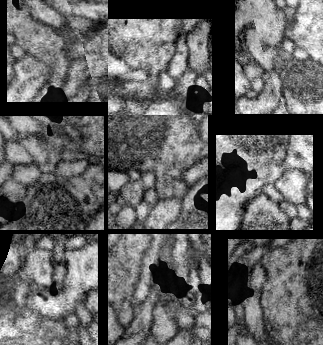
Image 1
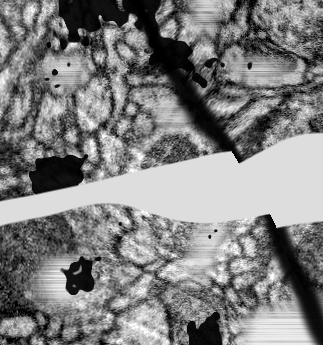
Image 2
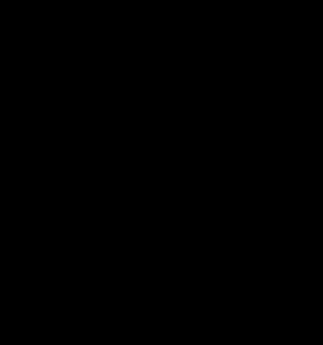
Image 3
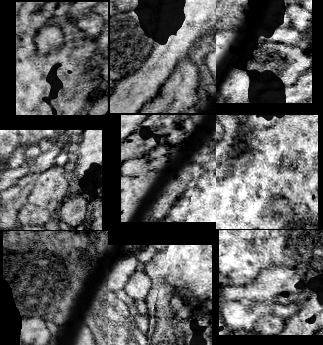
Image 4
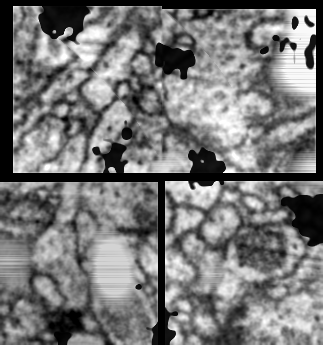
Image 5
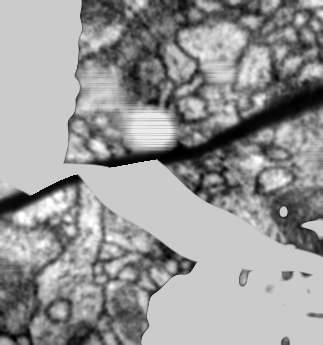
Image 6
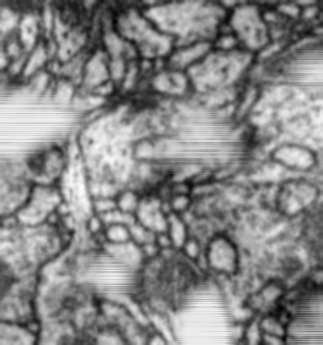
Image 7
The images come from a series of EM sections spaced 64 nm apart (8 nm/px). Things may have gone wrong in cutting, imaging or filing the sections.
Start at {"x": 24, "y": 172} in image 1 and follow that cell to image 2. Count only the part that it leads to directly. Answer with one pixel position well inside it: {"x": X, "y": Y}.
{"x": 143, "y": 124}

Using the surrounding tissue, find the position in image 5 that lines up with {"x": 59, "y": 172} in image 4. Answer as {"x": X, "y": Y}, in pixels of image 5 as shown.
{"x": 54, "y": 126}

